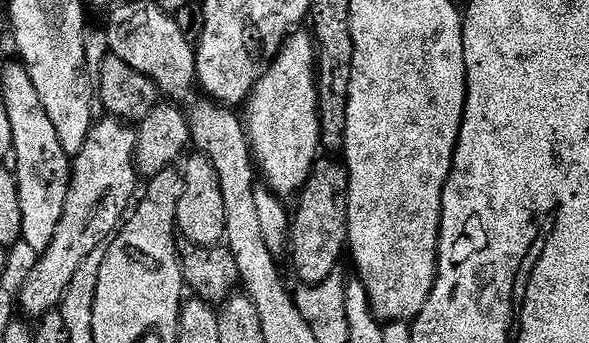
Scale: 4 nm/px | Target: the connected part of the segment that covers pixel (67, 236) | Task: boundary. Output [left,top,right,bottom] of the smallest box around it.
[16,118,140,318]

